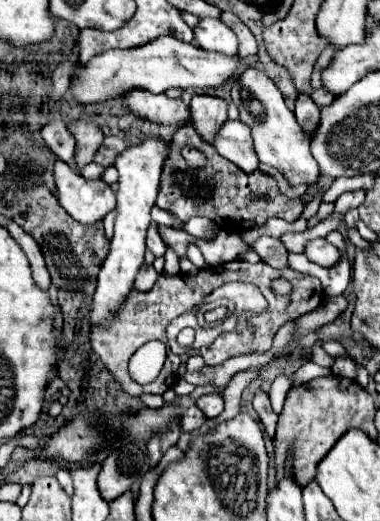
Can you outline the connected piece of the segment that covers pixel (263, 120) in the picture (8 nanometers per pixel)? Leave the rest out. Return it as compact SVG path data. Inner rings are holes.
M246 69L242 75L238 75L232 81L232 101L240 109L240 119L248 127L252 127L254 147L262 163L268 163L284 173L290 179L290 185L312 185L318 181L318 165L316 159L310 155L310 141L306 139L302 127L296 123L294 113L286 107L280 89L264 71Z

